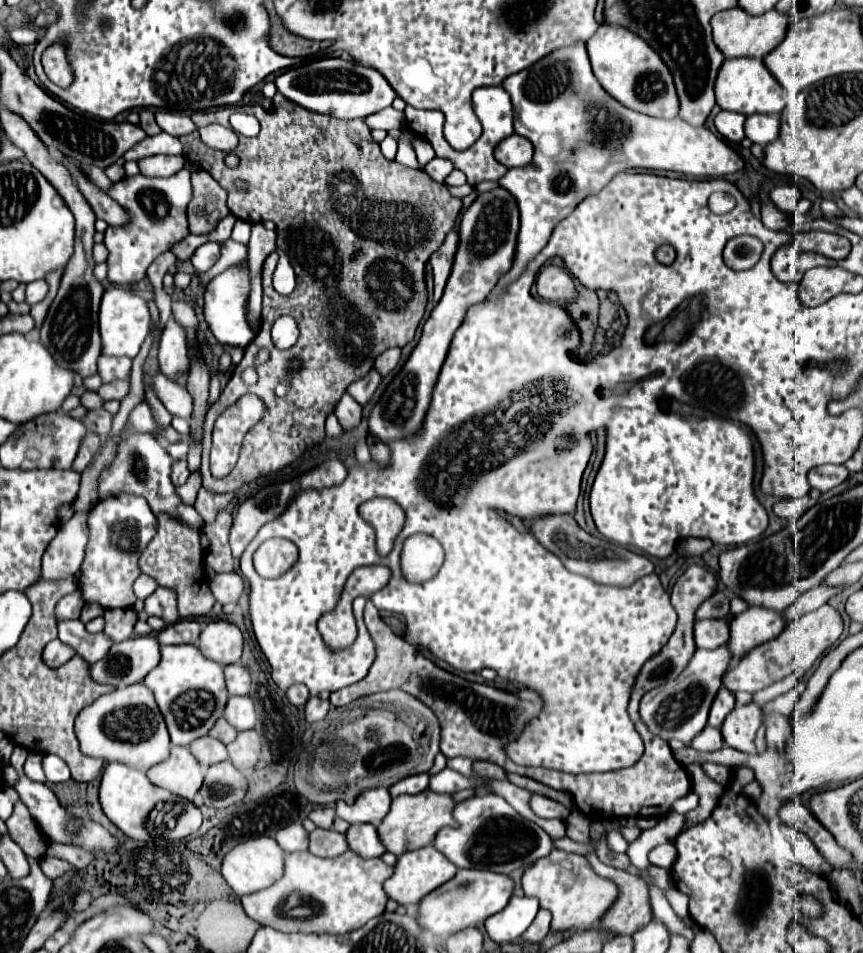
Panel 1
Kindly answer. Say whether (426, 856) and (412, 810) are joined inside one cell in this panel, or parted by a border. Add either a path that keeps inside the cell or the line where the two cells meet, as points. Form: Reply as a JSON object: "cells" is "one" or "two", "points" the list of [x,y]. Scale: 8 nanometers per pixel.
{"cells":"two","points":[[398,858],[407,851],[414,851],[415,849],[421,849],[421,847],[426,847],[427,845],[433,844]]}

